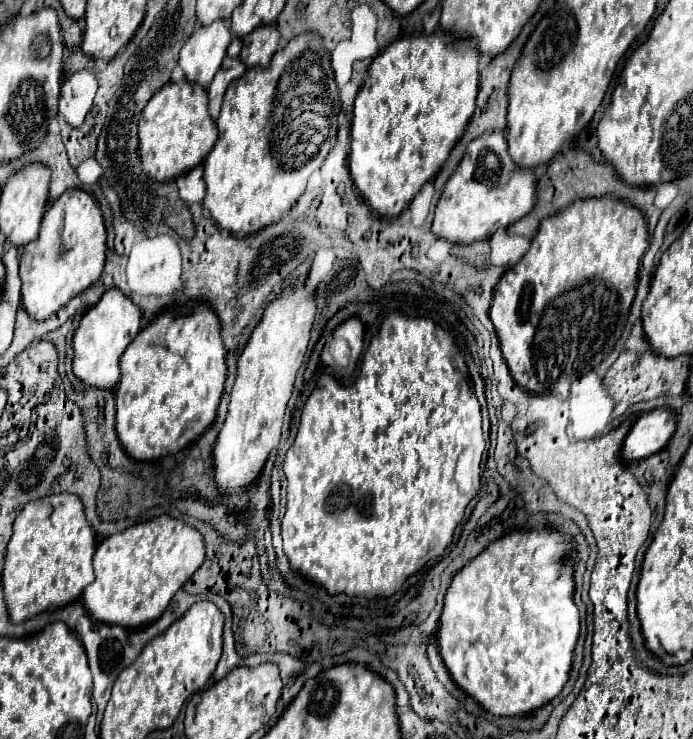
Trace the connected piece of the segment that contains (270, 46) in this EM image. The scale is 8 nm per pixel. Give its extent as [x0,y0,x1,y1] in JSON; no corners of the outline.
[240,24,280,66]

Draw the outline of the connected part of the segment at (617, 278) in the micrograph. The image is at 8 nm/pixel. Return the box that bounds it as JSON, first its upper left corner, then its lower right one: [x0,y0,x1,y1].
[490,196,646,394]

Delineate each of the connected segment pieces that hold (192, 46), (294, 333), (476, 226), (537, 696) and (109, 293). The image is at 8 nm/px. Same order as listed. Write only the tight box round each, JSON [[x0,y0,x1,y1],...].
[[178,20,232,88],[214,282,314,492],[432,130,538,244],[438,528,580,716],[72,288,142,388]]

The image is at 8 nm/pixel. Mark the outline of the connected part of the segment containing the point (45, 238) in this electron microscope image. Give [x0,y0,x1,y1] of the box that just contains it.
[20,190,106,320]

